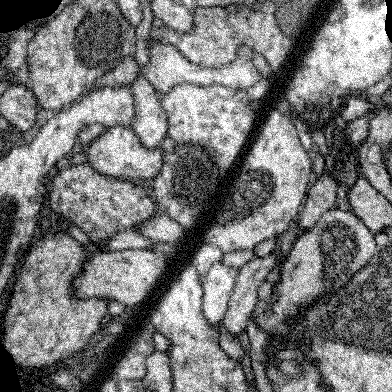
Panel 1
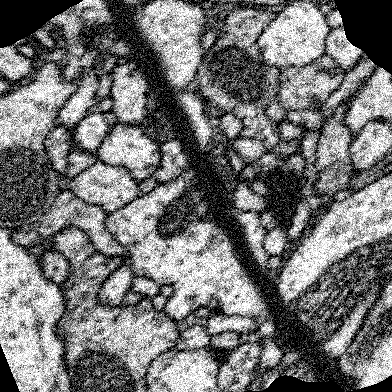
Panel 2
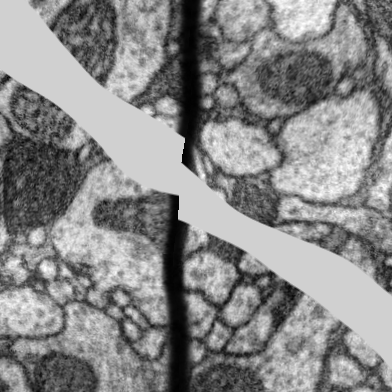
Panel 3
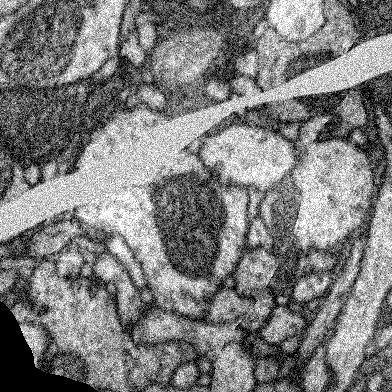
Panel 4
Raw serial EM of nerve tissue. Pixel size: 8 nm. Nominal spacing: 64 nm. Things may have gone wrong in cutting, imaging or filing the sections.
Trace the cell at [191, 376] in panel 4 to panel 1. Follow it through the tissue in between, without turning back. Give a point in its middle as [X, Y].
[175, 16]

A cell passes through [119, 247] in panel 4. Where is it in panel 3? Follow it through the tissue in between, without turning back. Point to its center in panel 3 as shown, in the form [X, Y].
[120, 298]

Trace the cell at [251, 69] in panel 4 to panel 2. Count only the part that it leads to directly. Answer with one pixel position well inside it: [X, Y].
[250, 150]

